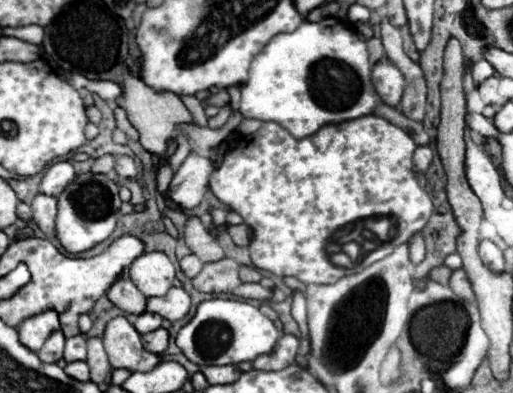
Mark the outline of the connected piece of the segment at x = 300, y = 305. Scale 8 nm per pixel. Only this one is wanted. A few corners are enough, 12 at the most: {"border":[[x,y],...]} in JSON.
{"border":[[294,293],[292,317],[300,325],[302,347],[310,345],[304,293]]}

